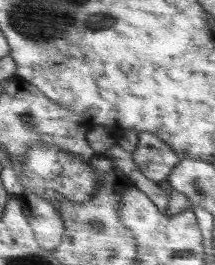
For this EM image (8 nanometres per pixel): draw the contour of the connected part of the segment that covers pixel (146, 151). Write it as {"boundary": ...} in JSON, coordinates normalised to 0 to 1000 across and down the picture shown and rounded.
{"boundary":[[[702,498],[647,506],[642,551],[609,585],[656,657],[721,691],[777,679],[842,604],[800,555]]]}

